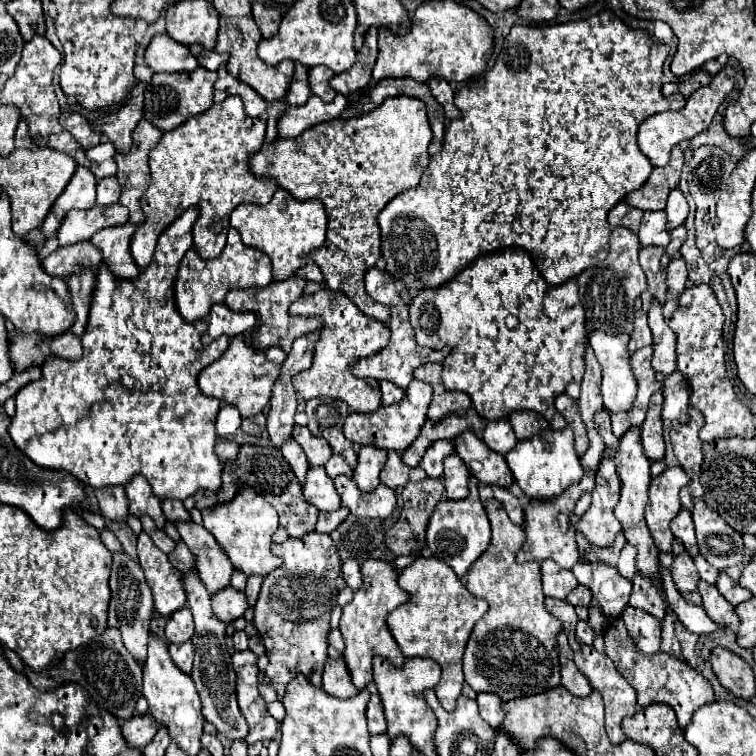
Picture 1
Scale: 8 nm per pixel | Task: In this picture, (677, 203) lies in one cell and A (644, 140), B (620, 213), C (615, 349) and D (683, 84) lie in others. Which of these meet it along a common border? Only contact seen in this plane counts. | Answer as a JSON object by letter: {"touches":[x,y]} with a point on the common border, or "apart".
{"A":"apart","B":"apart","C":"apart","D":"apart"}

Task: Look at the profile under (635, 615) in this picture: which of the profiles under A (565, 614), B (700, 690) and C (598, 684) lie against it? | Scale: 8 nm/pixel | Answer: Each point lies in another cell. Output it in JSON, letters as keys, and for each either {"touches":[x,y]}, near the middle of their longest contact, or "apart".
{"A":"apart","B":{"touches":[633,642]},"C":"apart"}

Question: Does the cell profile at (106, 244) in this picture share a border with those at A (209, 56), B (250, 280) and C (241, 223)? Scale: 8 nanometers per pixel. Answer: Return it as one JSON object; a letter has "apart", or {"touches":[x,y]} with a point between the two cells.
{"A":"apart","B":"apart","C":"apart"}

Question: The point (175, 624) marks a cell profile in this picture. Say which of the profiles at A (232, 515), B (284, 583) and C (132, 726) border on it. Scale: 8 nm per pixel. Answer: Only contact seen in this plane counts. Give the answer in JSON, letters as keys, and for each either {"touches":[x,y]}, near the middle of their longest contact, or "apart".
{"A":"apart","B":"apart","C":"apart"}

